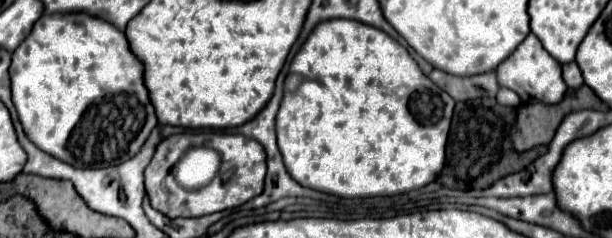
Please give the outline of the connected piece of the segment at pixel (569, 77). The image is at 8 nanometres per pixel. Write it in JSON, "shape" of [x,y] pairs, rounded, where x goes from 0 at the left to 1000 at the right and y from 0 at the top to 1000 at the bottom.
{"shape":[[[941,265],[918,273],[918,324],[922,324],[922,349],[928,366],[935,366],[935,374],[941,374],[941,366],[951,357],[951,307],[948,307],[948,290],[944,290]]]}

